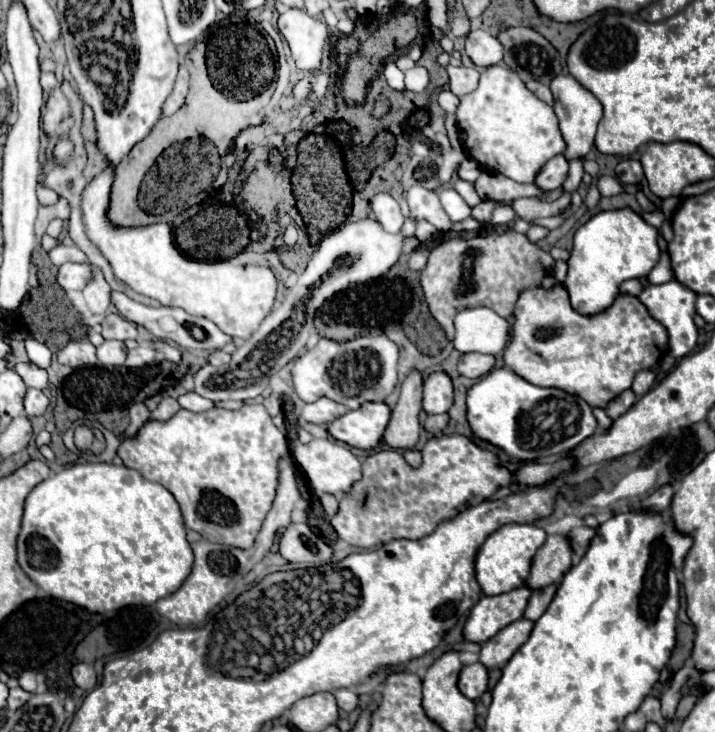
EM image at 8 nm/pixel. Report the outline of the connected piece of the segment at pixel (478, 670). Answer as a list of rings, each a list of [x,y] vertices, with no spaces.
[[[482,663],[466,665],[458,677],[458,689],[468,699],[478,699],[488,689],[488,671]]]

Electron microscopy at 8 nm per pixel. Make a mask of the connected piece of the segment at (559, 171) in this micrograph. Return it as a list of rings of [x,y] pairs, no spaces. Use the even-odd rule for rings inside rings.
[[[558,155],[542,165],[542,169],[534,179],[534,185],[542,191],[552,191],[562,187],[562,183],[566,181],[566,175],[568,175],[568,161],[564,161],[564,157]]]

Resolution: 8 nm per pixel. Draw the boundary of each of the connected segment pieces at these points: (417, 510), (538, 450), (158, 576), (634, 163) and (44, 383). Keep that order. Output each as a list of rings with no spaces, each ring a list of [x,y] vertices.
[[[442,435],[442,437],[432,437],[424,445],[424,461],[420,467],[410,467],[404,459],[404,455],[396,449],[384,449],[372,453],[364,463],[362,463],[362,479],[352,485],[348,493],[340,497],[340,507],[338,513],[330,519],[330,525],[336,529],[340,539],[344,539],[350,545],[370,549],[380,543],[390,543],[394,539],[420,539],[440,521],[452,519],[456,513],[478,505],[480,501],[488,499],[494,495],[494,491],[500,485],[508,483],[520,483],[520,485],[544,485],[548,483],[550,477],[556,477],[560,471],[566,471],[572,467],[572,459],[560,459],[554,463],[538,463],[538,465],[524,465],[518,473],[510,473],[506,467],[498,467],[498,459],[492,451],[480,449],[476,443],[466,439],[464,435]]]
[[[508,367],[490,371],[486,377],[476,381],[472,385],[472,389],[468,389],[466,417],[468,417],[474,437],[478,437],[486,443],[492,443],[494,447],[502,449],[508,457],[520,459],[520,461],[566,453],[598,429],[596,419],[592,415],[592,407],[586,401],[582,401],[580,397],[570,395],[566,391],[560,391],[560,389],[536,387],[536,385],[524,381],[522,377],[518,377],[516,373],[512,373]]]
[[[112,463],[72,465],[68,469],[62,469],[60,473],[44,479],[42,483],[38,483],[28,493],[28,497],[24,501],[22,527],[20,527],[20,533],[16,539],[16,555],[18,555],[18,565],[22,567],[22,571],[50,597],[80,605],[90,613],[99,613],[107,617],[112,617],[112,614],[118,609],[128,607],[128,605],[154,605],[160,597],[168,597],[168,593],[172,593],[172,589],[176,589],[176,585],[180,585],[180,581],[184,581],[184,577],[188,577],[188,569],[192,569],[192,549],[190,549],[190,543],[186,541],[186,529],[184,529],[184,521],[180,517],[180,507],[176,505],[176,499],[172,497],[172,493],[168,493],[168,489],[164,489],[162,485],[144,479],[134,469],[128,469],[124,465],[116,467]]]
[[[624,159],[618,163],[616,167],[616,177],[620,181],[624,181],[624,185],[632,185],[632,183],[642,183],[644,181],[644,171],[638,159]]]
[[[16,363],[12,369],[24,379],[26,387],[36,387],[36,389],[48,387],[48,373],[36,367],[34,363]]]

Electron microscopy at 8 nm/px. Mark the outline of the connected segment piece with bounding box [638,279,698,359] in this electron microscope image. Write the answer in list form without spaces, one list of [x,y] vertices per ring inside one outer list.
[[[672,279],[668,283],[662,285],[648,285],[642,289],[642,293],[638,295],[640,303],[648,309],[648,313],[666,327],[668,331],[668,355],[672,355],[674,359],[680,359],[684,355],[688,355],[694,345],[696,345],[696,325],[692,321],[694,315],[694,301],[696,301],[696,293],[692,293],[692,289],[680,285],[680,281]]]

